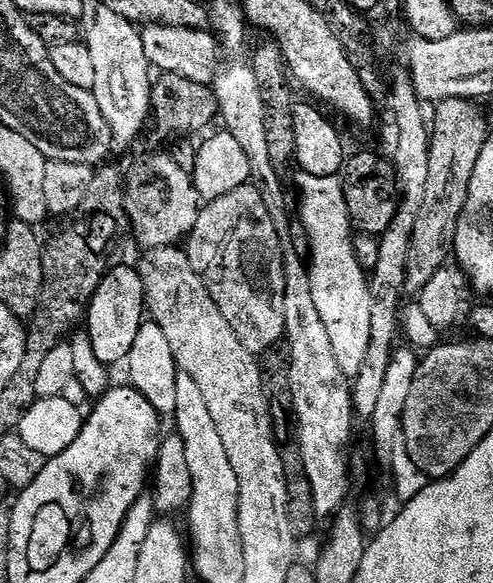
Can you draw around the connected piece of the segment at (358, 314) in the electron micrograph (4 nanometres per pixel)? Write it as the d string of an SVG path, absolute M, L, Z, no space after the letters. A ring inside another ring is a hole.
M299 171L296 182L302 198L302 211L300 217L311 236L311 250L308 255L308 267L311 276L312 297L320 310L321 319L325 329L328 330L329 339L340 362L340 369L349 378L360 374L360 366L368 355L368 342L372 339L372 304L374 296L370 293L368 272L362 269L358 261L358 252L354 249L354 240L350 237L352 225L348 206L346 205L346 186L343 179L338 176L312 175Z

